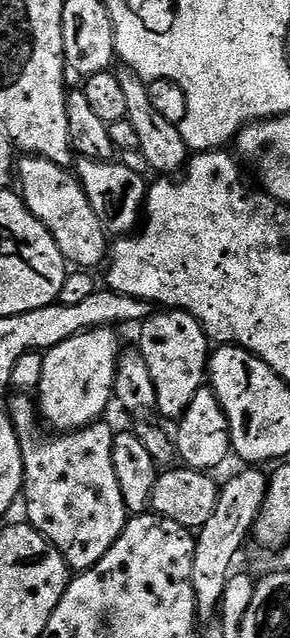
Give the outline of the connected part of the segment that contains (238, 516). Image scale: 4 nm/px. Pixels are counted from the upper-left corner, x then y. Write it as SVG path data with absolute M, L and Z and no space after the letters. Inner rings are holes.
M247 466L244 469L244 472L229 477L225 482L222 481L217 498L217 510L213 510L209 522L205 522L205 526L198 529L195 536L191 585L195 595L195 611L200 621L216 619L227 580L236 567L235 559L238 558L243 543L252 535L255 520L267 497L268 473L263 473L264 469L259 466Z

